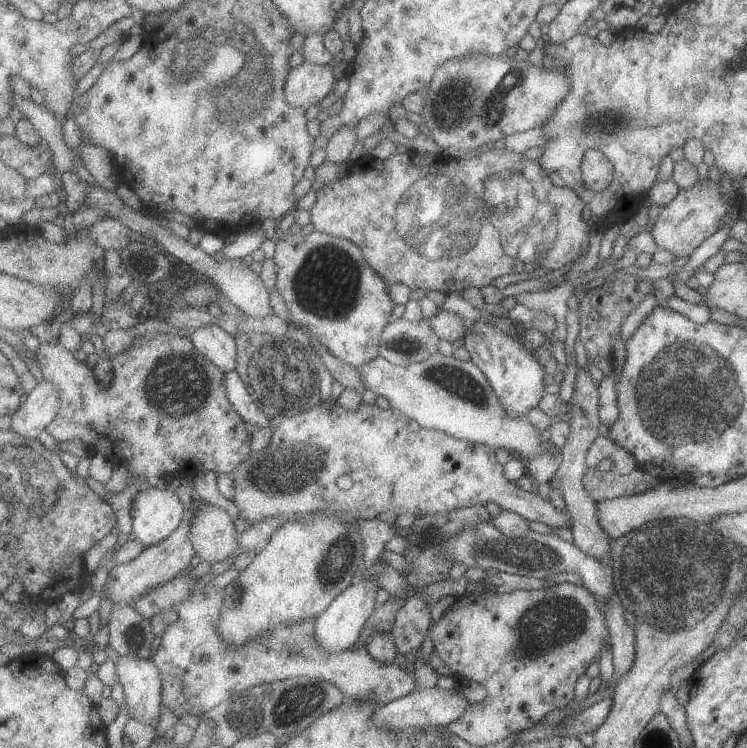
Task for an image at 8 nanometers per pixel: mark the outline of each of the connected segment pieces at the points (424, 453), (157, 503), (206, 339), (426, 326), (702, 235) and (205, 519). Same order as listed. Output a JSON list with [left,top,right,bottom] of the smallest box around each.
[[231,401,571,528],[132,488,187,547],[189,325,239,372],[380,317,449,366],[648,178,731,257],[191,503,239,564]]

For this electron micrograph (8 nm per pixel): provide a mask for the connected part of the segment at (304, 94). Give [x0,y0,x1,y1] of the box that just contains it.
[286,61,339,108]

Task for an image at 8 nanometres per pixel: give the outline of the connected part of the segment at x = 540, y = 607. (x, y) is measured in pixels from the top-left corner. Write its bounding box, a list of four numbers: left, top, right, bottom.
[431,582,610,732]

